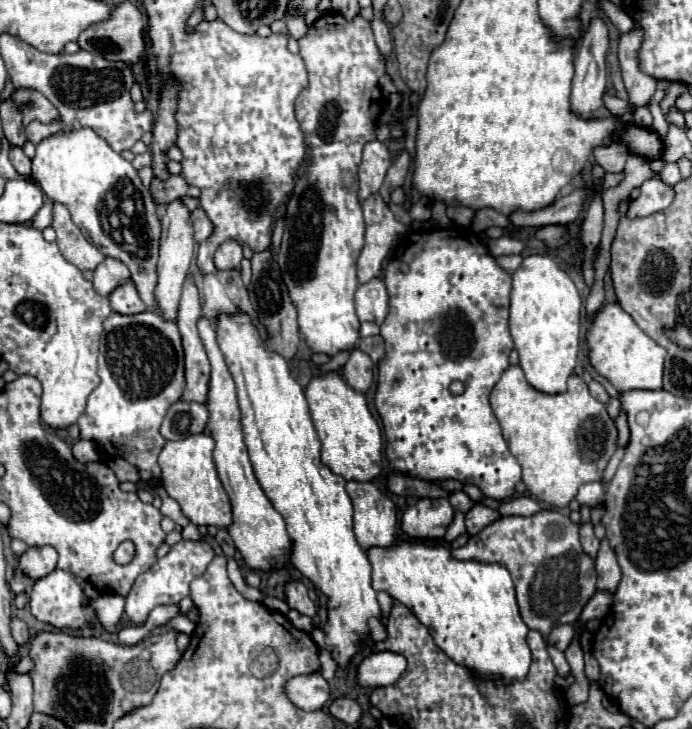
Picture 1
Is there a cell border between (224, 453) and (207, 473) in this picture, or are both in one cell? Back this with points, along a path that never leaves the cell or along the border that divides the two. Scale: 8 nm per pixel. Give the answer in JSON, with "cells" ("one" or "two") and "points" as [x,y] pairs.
{"cells":"two","points":[[207,432],[215,440],[214,463],[217,467],[219,478],[223,483],[223,488],[231,501],[233,523],[228,529]]}

